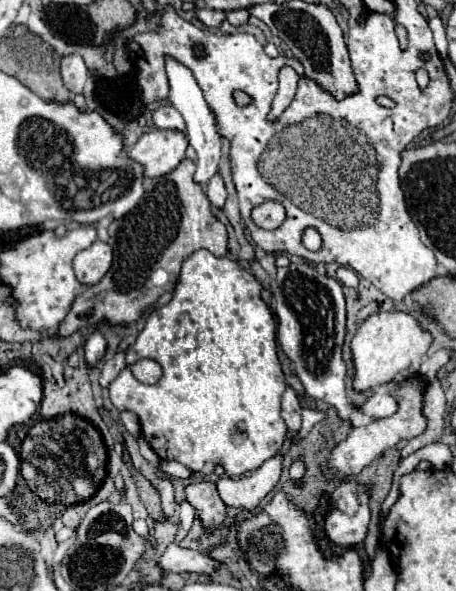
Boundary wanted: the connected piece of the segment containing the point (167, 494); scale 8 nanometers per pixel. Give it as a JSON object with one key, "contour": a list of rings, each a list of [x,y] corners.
{"contour":[[[160,480],[160,482],[156,484],[156,490],[160,492],[160,498],[162,498],[164,516],[166,516],[166,518],[172,518],[172,516],[174,516],[174,510],[176,510],[176,502],[174,502],[174,488],[172,488],[172,482],[170,482],[170,480]]]}

